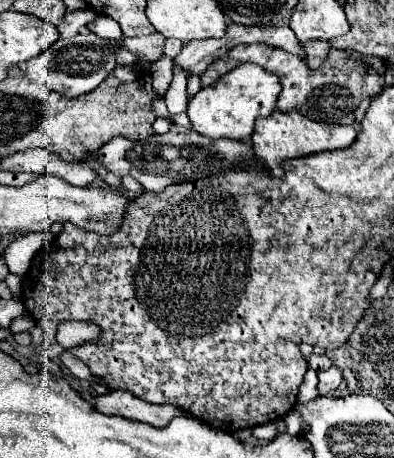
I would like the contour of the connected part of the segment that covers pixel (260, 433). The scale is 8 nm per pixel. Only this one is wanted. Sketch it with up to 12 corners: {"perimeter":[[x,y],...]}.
{"perimeter":[[283,419],[254,427],[254,437],[270,441],[286,431]]}

